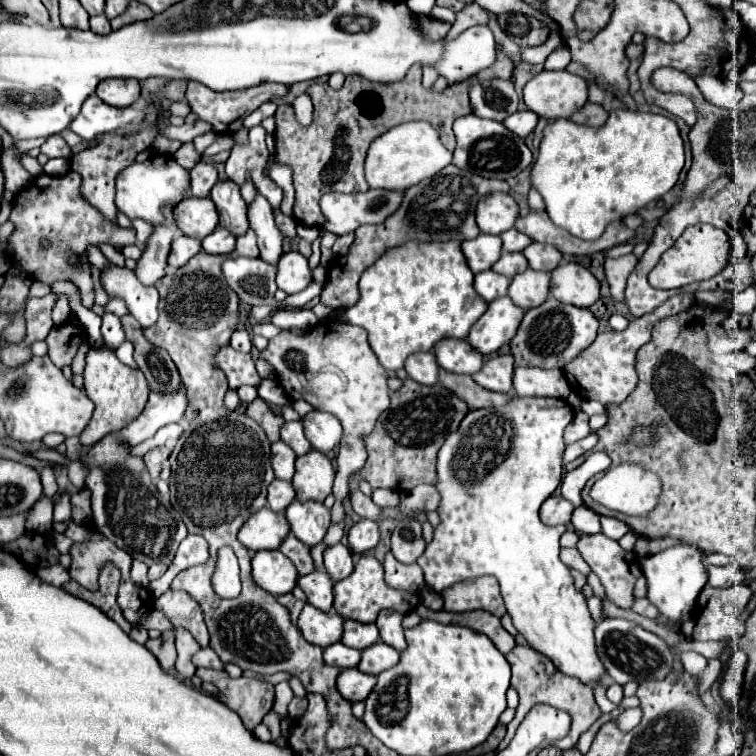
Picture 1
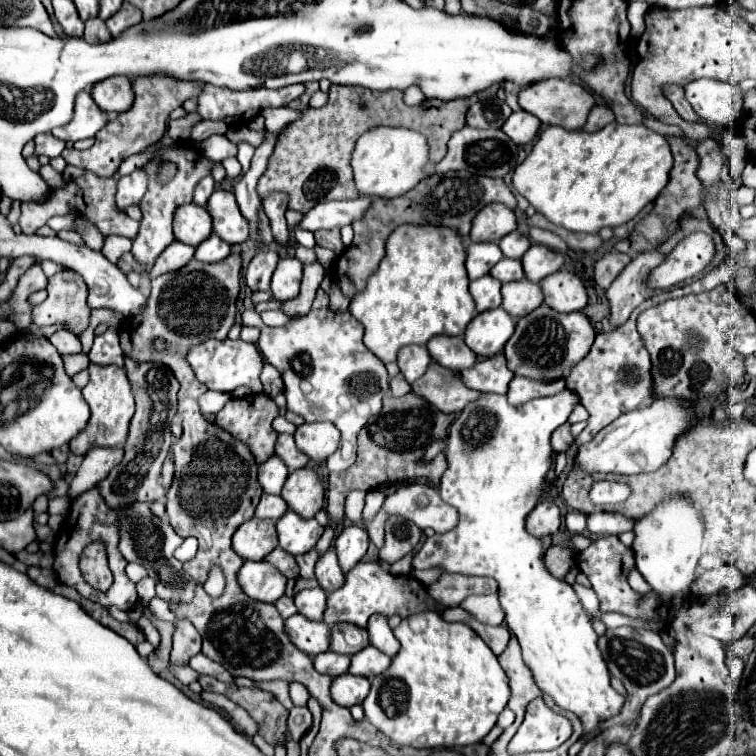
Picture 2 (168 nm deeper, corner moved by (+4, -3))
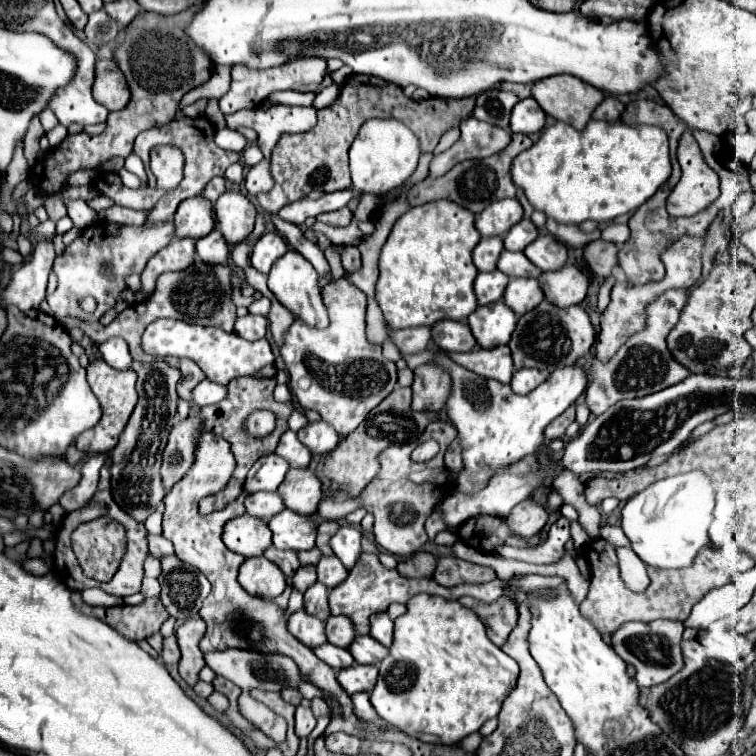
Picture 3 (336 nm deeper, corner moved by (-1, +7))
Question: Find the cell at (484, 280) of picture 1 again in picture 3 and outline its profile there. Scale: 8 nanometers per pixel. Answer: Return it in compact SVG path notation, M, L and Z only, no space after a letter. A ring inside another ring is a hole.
M498 269L488 271L488 273L478 273L474 281L474 293L478 297L478 305L488 305L488 303L498 301L504 295L508 281L510 281L508 275L504 275Z

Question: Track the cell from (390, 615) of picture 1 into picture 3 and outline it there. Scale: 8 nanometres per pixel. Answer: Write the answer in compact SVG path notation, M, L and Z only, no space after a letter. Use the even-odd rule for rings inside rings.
M376 613L374 617L370 617L370 623L372 623L370 635L378 639L382 645L390 647L394 639L394 621L388 617L388 613Z

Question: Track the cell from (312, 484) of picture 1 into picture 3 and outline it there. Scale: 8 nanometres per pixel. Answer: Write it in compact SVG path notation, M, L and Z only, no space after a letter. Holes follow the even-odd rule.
M290 469L278 493L286 507L300 515L314 515L322 497L322 483L310 469Z

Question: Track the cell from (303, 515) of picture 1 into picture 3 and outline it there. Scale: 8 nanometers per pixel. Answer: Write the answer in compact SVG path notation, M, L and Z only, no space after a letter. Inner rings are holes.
M284 509L268 521L274 533L274 545L278 549L312 549L316 545L316 521L312 517L304 517L294 513L292 509Z

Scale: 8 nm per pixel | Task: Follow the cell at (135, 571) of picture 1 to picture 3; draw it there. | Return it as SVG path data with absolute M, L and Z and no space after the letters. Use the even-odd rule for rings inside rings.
M148 553L146 561L144 561L144 575L146 575L146 577L158 577L160 571L162 571L162 569L160 569L160 559L154 557L152 553Z

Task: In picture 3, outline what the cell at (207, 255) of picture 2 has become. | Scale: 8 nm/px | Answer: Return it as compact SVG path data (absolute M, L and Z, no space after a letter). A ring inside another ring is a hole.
M214 229L210 235L196 241L196 253L202 261L206 261L210 265L218 265L218 263L228 261L230 247L228 247L226 239L222 237L222 233L218 233L218 229Z

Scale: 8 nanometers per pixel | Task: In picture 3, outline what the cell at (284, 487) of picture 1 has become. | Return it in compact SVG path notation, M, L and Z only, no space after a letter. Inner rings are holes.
M252 493L244 505L248 515L264 519L264 521L270 521L270 517L274 517L286 507L278 493Z

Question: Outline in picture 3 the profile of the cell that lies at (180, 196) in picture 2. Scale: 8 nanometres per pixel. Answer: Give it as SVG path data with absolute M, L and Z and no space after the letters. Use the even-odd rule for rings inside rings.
M178 117L178 119L170 121L170 123L164 125L164 127L154 127L154 129L150 129L150 131L142 131L142 133L136 137L134 153L136 153L136 155L144 161L144 165L146 165L148 187L154 187L154 185L156 185L156 179L154 179L150 167L148 167L148 153L150 153L152 147L164 145L164 143L166 143L166 145L170 143L170 145L176 145L176 147L182 149L184 159L186 159L184 179L180 181L180 185L178 185L176 189L164 193L164 195L158 199L158 203L154 205L154 209L148 213L148 219L146 219L144 227L154 227L154 225L160 225L160 223L164 223L164 221L172 221L172 217L174 217L174 213L176 213L176 207L178 207L184 199L200 195L202 189L204 189L204 185L206 185L212 177L224 175L226 167L232 165L232 163L236 163L238 157L240 157L238 153L220 149L220 147L214 143L214 127L212 127L212 123L210 123L206 117L194 117L194 119L190 119L190 117Z

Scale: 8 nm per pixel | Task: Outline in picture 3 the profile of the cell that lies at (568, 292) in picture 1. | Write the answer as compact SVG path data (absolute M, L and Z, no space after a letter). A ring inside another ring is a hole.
M564 265L558 271L542 273L540 287L544 297L556 307L570 307L584 301L588 291L588 277L574 265Z

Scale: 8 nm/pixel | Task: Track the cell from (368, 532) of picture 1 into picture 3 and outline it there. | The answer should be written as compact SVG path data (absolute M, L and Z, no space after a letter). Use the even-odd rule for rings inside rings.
M342 525L338 529L338 533L332 537L330 545L332 545L332 551L336 553L336 557L344 563L346 569L352 569L354 563L358 561L360 557L360 541L362 541L362 531L360 527L356 525Z

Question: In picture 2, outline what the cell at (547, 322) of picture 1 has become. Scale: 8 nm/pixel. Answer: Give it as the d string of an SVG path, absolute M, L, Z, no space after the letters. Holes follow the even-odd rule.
M543 303L533 313L517 321L513 339L505 343L507 367L515 375L539 381L565 379L571 373L571 369L589 353L593 341L595 341L595 329L583 313L563 315Z

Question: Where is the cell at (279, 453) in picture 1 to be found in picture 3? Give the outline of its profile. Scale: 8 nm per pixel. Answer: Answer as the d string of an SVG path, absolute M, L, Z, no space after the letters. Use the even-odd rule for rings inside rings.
M276 453L266 455L254 463L254 469L248 473L244 487L250 493L276 491L278 485L284 481L284 475L288 469L290 469L290 465L286 459L278 457Z

